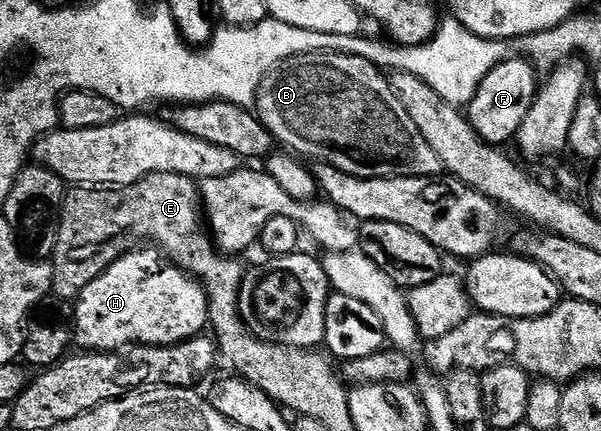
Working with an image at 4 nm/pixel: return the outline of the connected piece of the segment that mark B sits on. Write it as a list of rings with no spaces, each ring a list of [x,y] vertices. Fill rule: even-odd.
[[[298,54],[295,58],[287,58],[279,66],[275,66],[261,80],[261,88],[255,97],[254,109],[259,115],[259,119],[265,124],[265,128],[275,137],[276,143],[283,142],[288,151],[302,156],[307,160],[318,160],[327,162],[333,168],[341,168],[341,172],[349,172],[358,178],[400,178],[401,176],[421,176],[422,178],[434,178],[444,173],[441,160],[429,144],[425,144],[425,136],[417,132],[417,124],[413,124],[409,112],[405,112],[405,104],[397,100],[393,92],[388,75],[374,66],[369,60],[361,60],[361,56],[347,56],[345,54]]]

